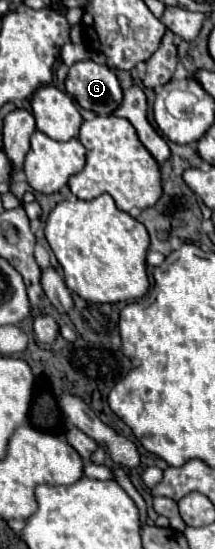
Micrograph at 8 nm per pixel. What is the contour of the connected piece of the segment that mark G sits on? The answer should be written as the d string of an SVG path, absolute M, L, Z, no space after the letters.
M94 60L76 62L66 76L66 90L86 110L110 114L122 100L122 88L116 74Z

